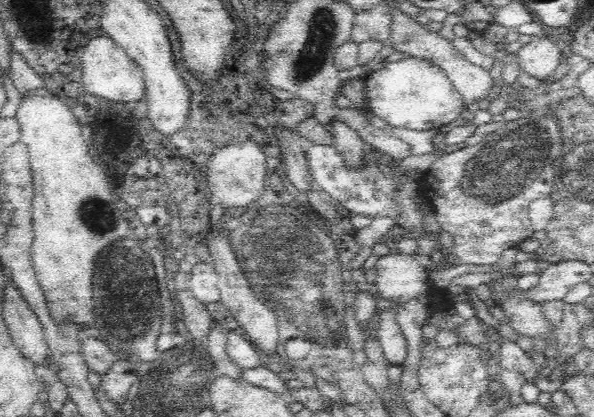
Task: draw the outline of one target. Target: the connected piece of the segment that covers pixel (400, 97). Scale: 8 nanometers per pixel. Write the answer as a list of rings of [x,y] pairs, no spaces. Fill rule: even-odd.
[[[405,57],[365,78],[368,112],[395,128],[429,132],[461,117],[464,102],[444,71],[434,63]]]

